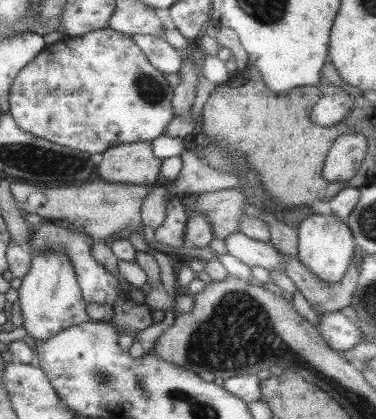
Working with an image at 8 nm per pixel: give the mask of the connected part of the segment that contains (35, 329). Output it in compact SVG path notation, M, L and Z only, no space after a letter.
M47 249L33 256L31 268L22 278L18 293L24 320L22 327L36 342L44 342L65 328L90 320L86 312L88 302L83 299L73 263L63 249Z

